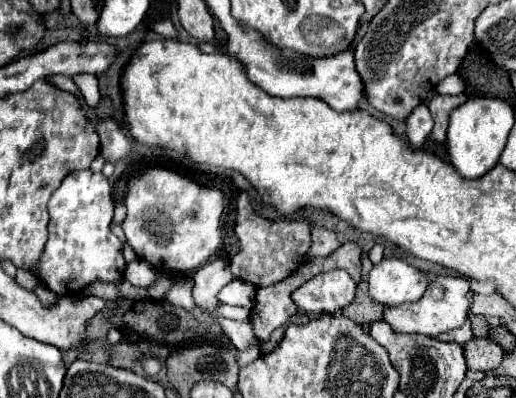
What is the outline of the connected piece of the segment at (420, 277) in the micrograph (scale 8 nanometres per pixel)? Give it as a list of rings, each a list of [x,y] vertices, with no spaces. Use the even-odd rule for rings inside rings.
[[[387,259],[369,271],[369,295],[383,305],[401,305],[417,301],[429,281],[417,267],[403,259]]]

